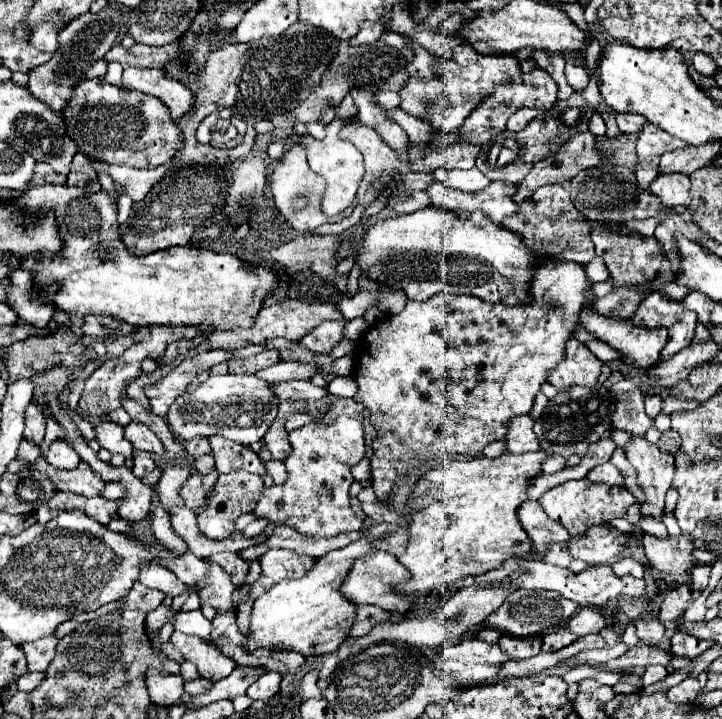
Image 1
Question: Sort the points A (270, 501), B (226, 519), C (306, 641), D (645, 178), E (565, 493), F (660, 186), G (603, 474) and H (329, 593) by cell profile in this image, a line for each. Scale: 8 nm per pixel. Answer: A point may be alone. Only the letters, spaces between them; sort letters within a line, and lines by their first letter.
A
B
C H
D
E
F
G

